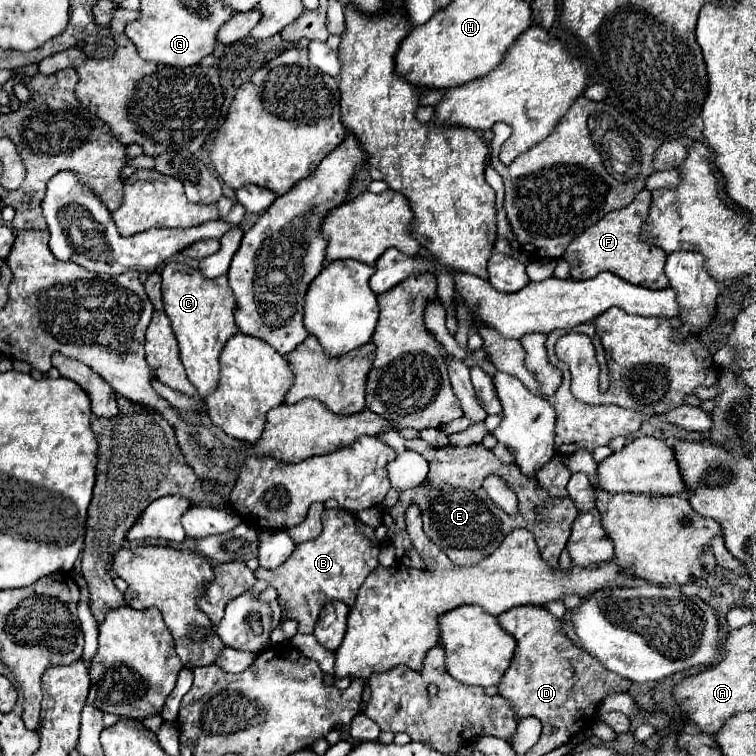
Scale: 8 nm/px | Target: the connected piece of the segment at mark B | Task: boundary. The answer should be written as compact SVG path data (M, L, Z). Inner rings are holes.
M326 509L322 513L322 525L324 531L312 541L296 545L292 557L278 569L258 567L254 571L256 579L268 581L276 589L278 599L286 603L288 617L298 621L298 633L314 631L318 613L326 603L344 601L346 605L352 605L358 587L364 583L368 573L378 567L380 543L370 525L364 525L344 509Z

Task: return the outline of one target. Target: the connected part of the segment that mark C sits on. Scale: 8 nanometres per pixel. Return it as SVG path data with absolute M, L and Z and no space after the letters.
M184 261L166 263L162 271L162 303L164 313L168 315L172 331L178 339L186 375L190 383L198 389L198 393L206 397L218 387L220 351L224 343L238 333L238 327L234 323L236 299L228 287L228 275L208 279L198 269L190 269Z

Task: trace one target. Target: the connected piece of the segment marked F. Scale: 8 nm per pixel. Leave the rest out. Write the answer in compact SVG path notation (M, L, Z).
M642 189L632 199L630 205L606 213L598 223L594 223L582 235L578 235L562 255L562 259L570 263L570 277L592 279L602 271L610 271L634 285L642 285L648 289L666 289L668 287L668 279L664 275L666 253L660 247L640 241L640 227L646 221L650 201L652 201L650 191Z

